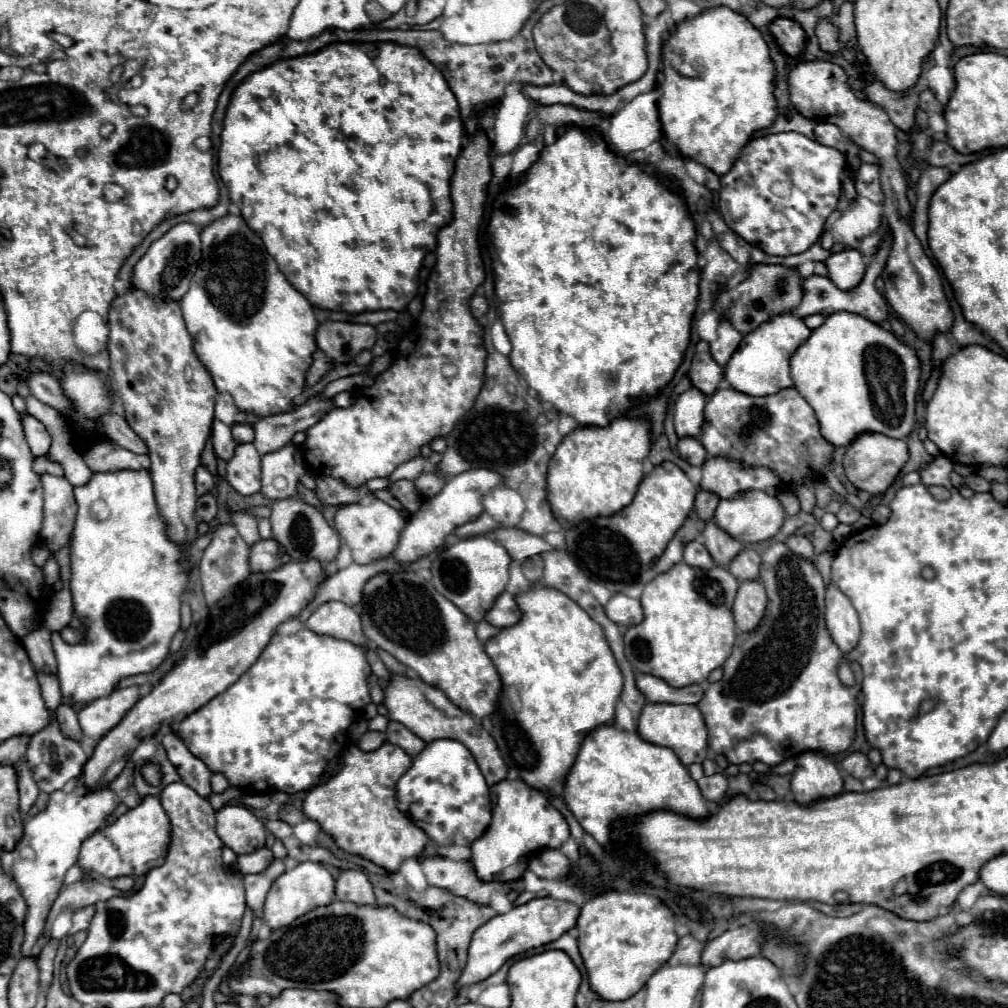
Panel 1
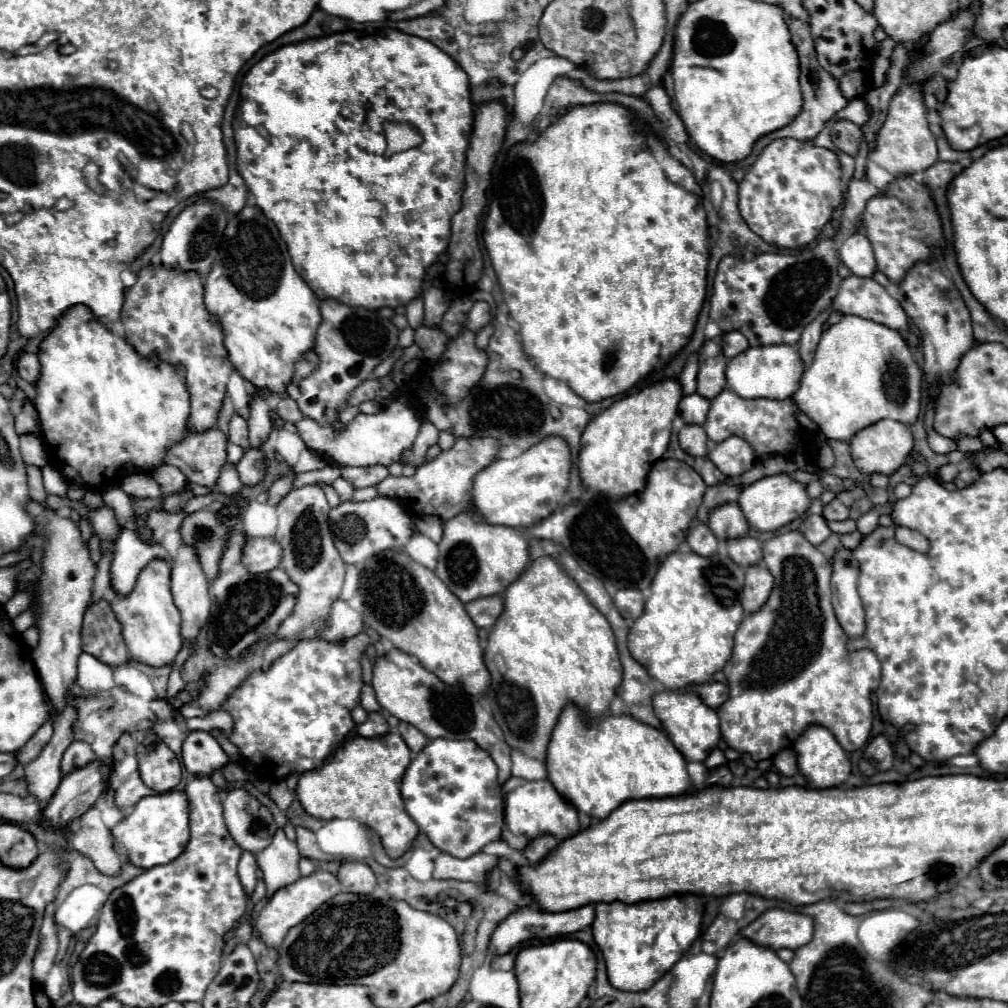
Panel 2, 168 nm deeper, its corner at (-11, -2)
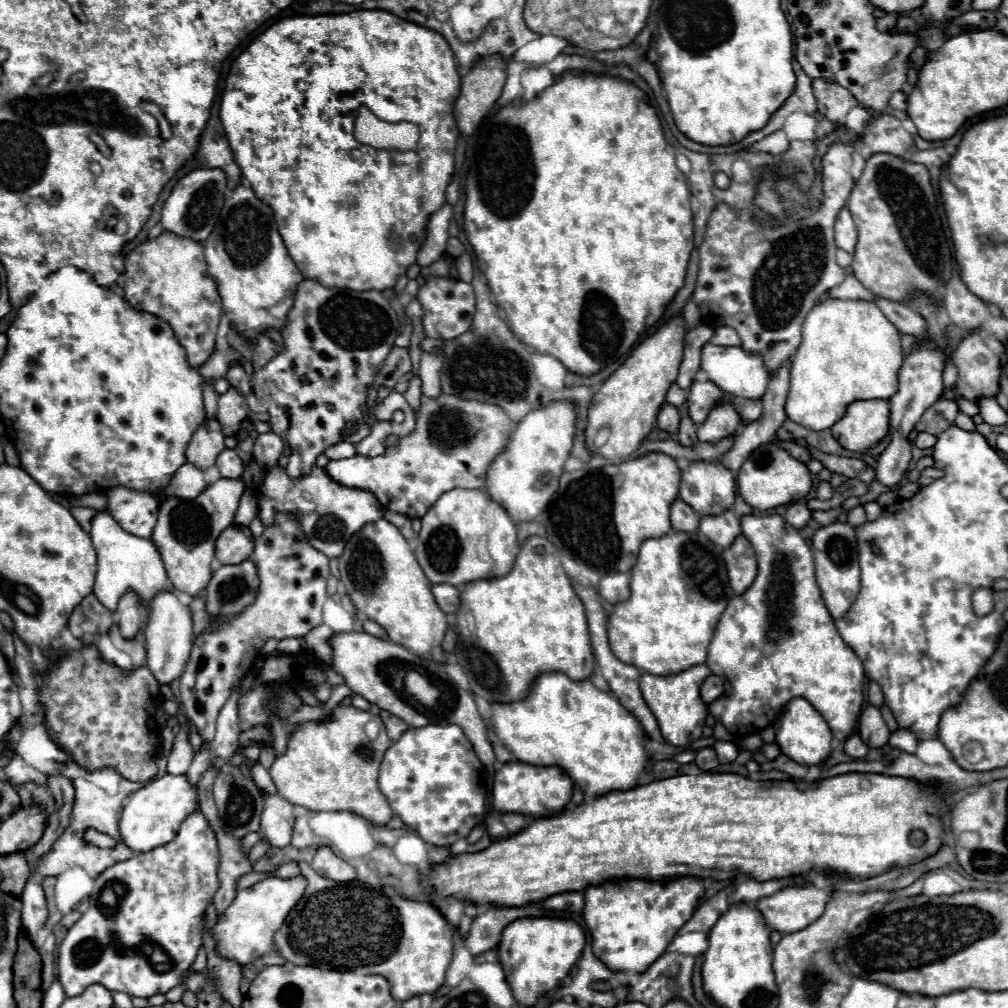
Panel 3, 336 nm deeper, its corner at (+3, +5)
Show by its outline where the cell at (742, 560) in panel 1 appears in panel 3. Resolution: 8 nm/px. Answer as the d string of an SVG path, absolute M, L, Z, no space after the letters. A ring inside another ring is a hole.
M726 511L718 517L702 517L700 531L720 549L728 549L740 535L740 519L734 511Z

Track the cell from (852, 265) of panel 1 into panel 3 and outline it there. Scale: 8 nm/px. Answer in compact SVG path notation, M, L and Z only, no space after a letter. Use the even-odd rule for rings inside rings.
M842 209L836 217L836 245L840 249L844 249L846 253L854 253L856 249L856 225L850 217L850 211L848 209Z

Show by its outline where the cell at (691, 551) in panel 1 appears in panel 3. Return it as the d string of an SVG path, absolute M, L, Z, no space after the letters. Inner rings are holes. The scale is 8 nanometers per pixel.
M676 499L672 509L670 509L670 521L674 531L684 531L684 533L696 533L700 525L700 515L688 507L688 503Z

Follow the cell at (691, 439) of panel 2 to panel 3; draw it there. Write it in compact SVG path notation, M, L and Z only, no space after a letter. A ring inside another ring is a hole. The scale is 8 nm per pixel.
M664 403L662 409L660 409L660 413L658 413L658 421L656 423L658 423L658 427L662 431L666 431L670 435L676 435L678 433L678 427L680 427L680 419L682 419L680 411L676 407Z

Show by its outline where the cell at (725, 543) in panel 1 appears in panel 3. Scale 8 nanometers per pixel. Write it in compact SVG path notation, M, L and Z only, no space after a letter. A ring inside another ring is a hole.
M692 461L682 473L680 499L686 501L702 517L722 515L734 507L734 475L714 461Z

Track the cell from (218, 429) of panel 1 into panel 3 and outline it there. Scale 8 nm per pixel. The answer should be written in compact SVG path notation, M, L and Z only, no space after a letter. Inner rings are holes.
M230 387L228 393L218 397L218 413L216 419L222 427L224 435L236 435L240 429L240 423L248 417L246 409L246 397L240 395L236 389Z

